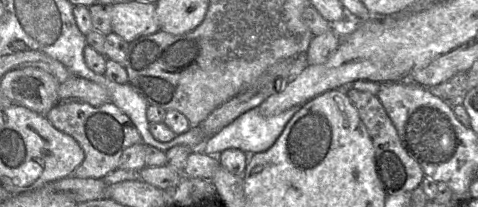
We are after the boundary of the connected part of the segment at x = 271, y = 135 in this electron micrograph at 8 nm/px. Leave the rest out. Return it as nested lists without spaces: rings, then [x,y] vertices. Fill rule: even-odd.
[[[297,105],[270,117],[263,116],[259,106],[253,108],[208,137],[200,149],[212,156],[233,148],[248,155],[264,152],[273,146],[300,107]]]

